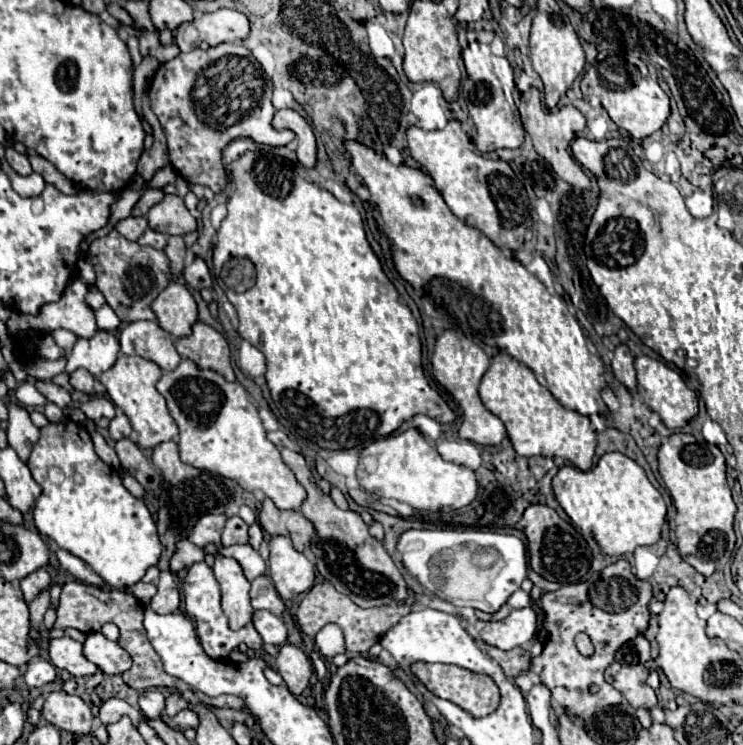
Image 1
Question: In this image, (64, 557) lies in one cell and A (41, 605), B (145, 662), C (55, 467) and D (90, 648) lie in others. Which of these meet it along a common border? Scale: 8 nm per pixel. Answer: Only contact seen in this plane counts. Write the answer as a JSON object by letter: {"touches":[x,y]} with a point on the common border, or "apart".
{"A":"apart","B":{"touches":[90,584]},"C":{"touches":[85,562]},"D":"apart"}

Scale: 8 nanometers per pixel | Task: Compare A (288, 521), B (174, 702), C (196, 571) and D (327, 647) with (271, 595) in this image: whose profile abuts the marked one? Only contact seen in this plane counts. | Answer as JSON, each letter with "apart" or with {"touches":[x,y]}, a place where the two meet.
{"A":"apart","B":"apart","C":"apart","D":"apart"}

